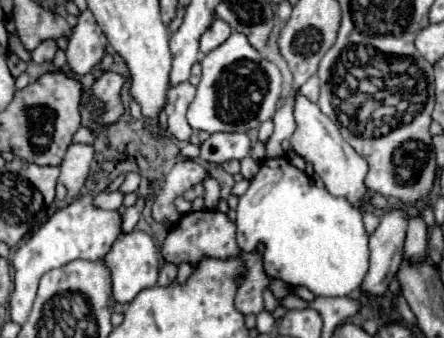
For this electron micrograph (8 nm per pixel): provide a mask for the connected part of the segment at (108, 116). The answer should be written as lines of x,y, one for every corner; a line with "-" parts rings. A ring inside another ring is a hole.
104,72
92,86
92,96
106,106
106,114
102,116
102,126
114,122
124,112
120,102
122,86
124,86
124,78
112,72

